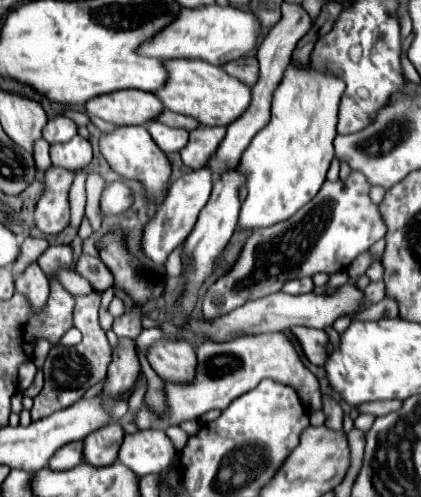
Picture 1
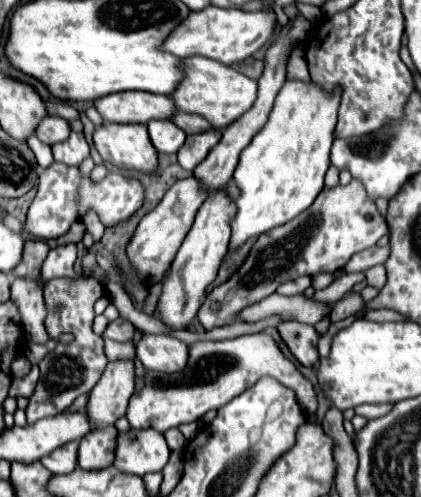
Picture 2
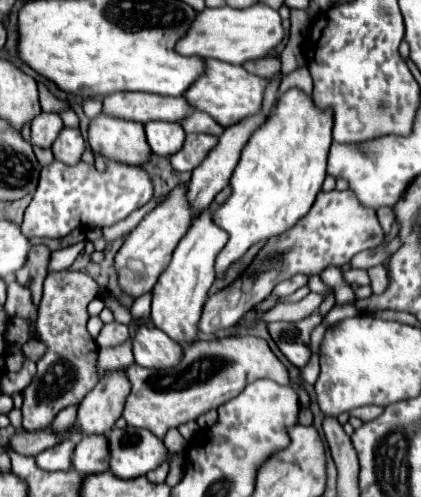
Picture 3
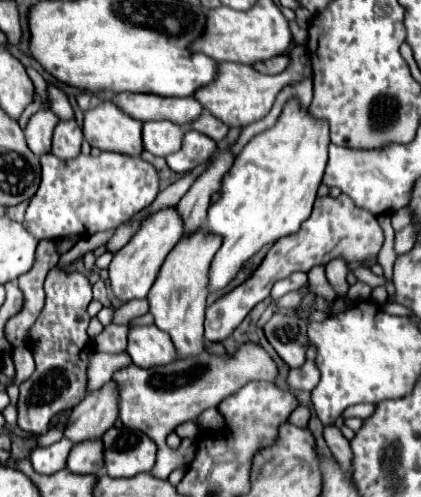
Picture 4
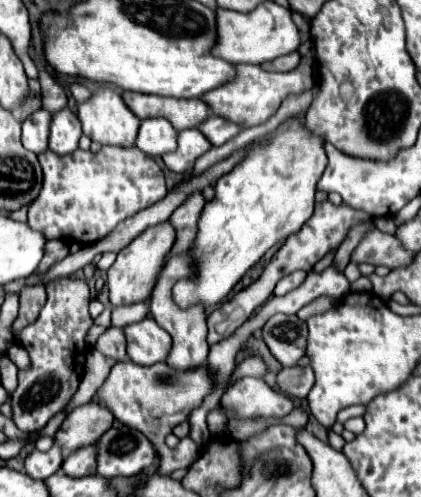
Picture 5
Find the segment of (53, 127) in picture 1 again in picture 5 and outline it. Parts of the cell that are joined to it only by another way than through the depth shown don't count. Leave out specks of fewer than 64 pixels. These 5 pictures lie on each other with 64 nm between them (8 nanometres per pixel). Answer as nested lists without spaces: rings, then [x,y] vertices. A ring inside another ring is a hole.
[[[38,110],[22,124],[22,144],[26,150],[34,154],[42,154],[48,150],[48,128],[52,122],[52,114],[48,110]]]

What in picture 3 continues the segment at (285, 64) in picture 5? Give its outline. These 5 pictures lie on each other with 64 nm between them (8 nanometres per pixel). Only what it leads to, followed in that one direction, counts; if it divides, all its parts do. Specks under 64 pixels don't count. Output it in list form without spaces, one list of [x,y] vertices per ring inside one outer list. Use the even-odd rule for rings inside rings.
[[[268,56],[268,58],[260,58],[260,60],[252,60],[248,64],[242,64],[248,72],[256,74],[256,76],[272,76],[276,72],[280,72],[280,60],[274,58],[274,56]]]

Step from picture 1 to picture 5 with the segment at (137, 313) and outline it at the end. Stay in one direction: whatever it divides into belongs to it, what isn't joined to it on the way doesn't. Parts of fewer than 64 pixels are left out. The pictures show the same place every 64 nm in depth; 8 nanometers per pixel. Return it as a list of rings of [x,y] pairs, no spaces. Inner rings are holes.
[[[116,326],[108,328],[98,338],[98,352],[102,352],[108,358],[114,358],[114,360],[128,360],[124,330],[122,328],[116,328]]]

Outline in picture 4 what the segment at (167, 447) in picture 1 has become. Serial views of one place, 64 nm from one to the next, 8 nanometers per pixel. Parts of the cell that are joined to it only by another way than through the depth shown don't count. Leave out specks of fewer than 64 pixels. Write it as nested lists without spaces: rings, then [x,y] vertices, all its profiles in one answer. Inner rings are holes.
[[[110,428],[102,442],[106,474],[112,478],[132,478],[156,464],[156,444],[140,430]]]

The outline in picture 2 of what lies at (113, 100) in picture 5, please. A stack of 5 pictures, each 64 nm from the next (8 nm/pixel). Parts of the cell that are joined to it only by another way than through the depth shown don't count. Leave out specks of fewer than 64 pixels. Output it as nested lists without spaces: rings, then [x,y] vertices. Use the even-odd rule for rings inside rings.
[[[110,124],[98,126],[94,146],[110,166],[124,172],[154,174],[158,170],[158,152],[152,148],[144,124]]]

